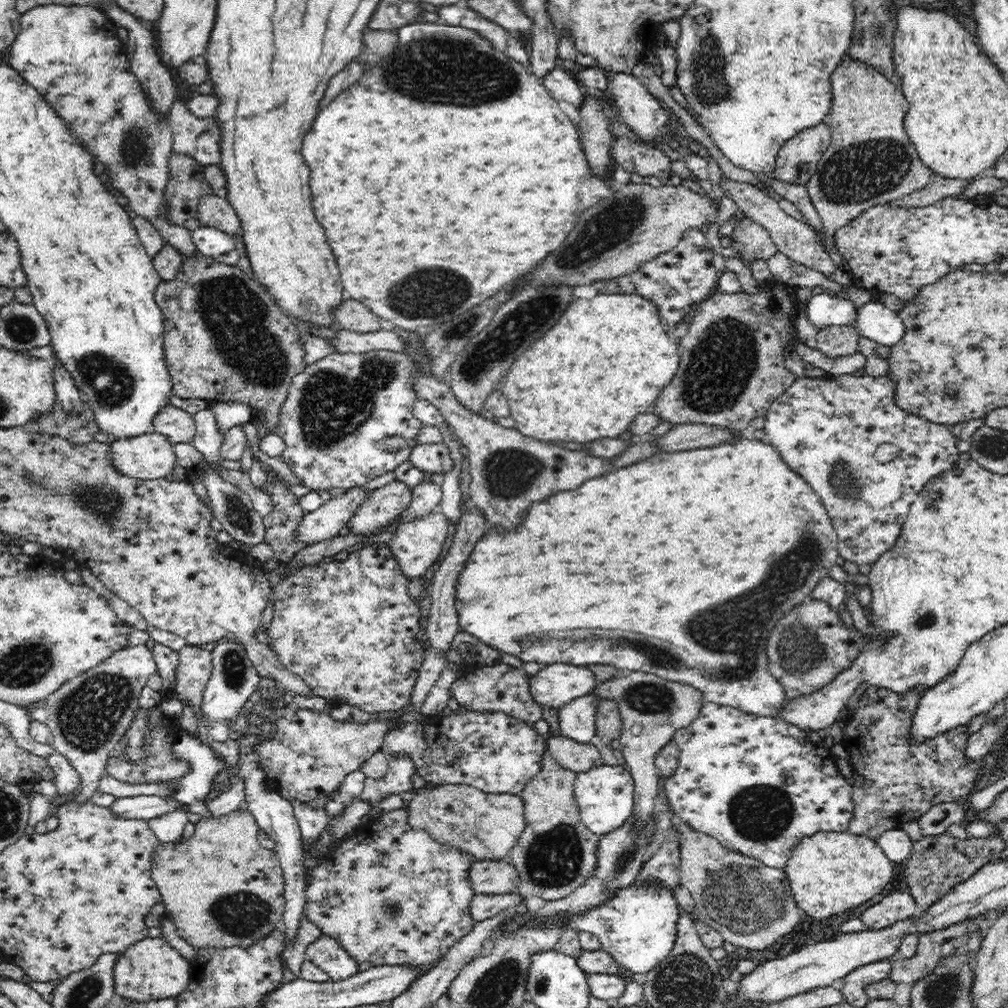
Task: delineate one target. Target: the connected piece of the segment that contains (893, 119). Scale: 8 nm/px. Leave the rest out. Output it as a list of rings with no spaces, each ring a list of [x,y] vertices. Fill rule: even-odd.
[[[846,56],[830,74],[830,82],[834,92],[834,102],[828,116],[832,140],[817,165],[817,172],[806,185],[809,198],[828,234],[834,232],[834,229],[842,228],[867,208],[894,202],[898,198],[922,190],[929,184],[933,174],[933,171],[923,164],[913,141],[904,132],[904,116],[908,112],[908,102],[904,94],[894,88],[881,72],[865,62]]]

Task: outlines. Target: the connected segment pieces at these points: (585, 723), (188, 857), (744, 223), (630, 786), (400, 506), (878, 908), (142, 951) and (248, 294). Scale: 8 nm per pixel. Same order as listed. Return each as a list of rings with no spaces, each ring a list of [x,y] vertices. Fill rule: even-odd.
[[[590,692],[562,706],[558,716],[561,735],[580,744],[590,744],[595,735],[596,710],[600,701],[594,692]]]
[[[242,807],[219,817],[200,818],[199,822],[195,824],[195,832],[190,838],[172,843],[161,842],[161,846],[157,848],[156,854],[153,855],[153,879],[156,881],[158,891],[161,892],[166,916],[174,921],[178,936],[188,941],[195,949],[230,948],[234,945],[251,945],[257,940],[266,938],[272,931],[282,927],[281,921],[285,912],[285,900],[283,897],[285,876],[275,852],[263,847],[256,838],[257,830],[255,818],[248,810]]]
[[[740,218],[738,226],[732,232],[732,238],[732,248],[746,262],[765,261],[779,251],[768,230],[750,218]]]
[[[598,765],[591,770],[580,772],[574,782],[574,798],[579,808],[581,822],[590,832],[597,835],[607,835],[620,828],[631,818],[634,799],[635,783],[630,773],[626,772],[626,765]]]
[[[394,481],[371,491],[363,500],[358,512],[350,517],[350,533],[372,536],[408,508],[412,500],[412,489],[402,481]]]
[[[908,890],[892,891],[862,912],[860,918],[867,929],[881,929],[910,919],[910,916],[918,914],[920,910],[917,901]]]
[[[146,937],[129,946],[115,960],[113,968],[114,990],[124,999],[143,1005],[153,1000],[170,999],[188,988],[191,962],[165,937]]]
[[[194,252],[184,258],[178,272],[170,280],[162,280],[158,284],[154,292],[154,300],[163,316],[163,358],[167,364],[167,374],[171,378],[172,395],[178,396],[178,398],[201,398],[209,404],[215,402],[242,402],[242,404],[248,404],[252,414],[256,418],[262,418],[268,433],[276,432],[281,424],[282,404],[285,403],[292,380],[308,364],[305,361],[305,349],[302,347],[300,338],[298,338],[299,329],[278,308],[278,305],[274,304],[274,300],[270,300],[270,296],[262,291],[261,284],[247,276],[238,266],[219,263],[212,257]]]

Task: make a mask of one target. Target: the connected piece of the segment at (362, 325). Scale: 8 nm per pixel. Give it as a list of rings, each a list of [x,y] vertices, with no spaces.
[[[344,300],[333,314],[334,319],[338,319],[338,323],[343,329],[359,333],[371,333],[380,330],[379,316],[368,310],[365,304],[356,300]]]

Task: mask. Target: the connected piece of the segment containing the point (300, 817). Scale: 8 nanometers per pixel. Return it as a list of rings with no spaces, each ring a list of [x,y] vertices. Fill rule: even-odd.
[[[294,800],[292,811],[298,821],[298,827],[301,830],[301,839],[303,848],[308,848],[316,840],[320,840],[320,834],[327,828],[330,818],[326,814],[325,807],[314,809],[308,803]]]

